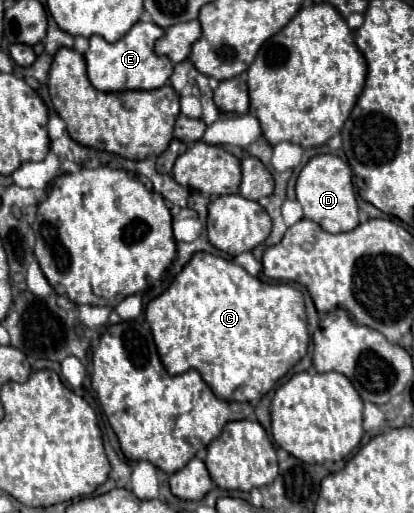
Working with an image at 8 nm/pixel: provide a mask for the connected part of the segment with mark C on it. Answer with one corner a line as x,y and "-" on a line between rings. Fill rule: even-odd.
196,252
172,284
148,302
146,320
168,372
184,374
194,368
204,376
212,392
224,400
260,400
308,350
308,322
302,292
290,284
262,282
232,260
210,252

